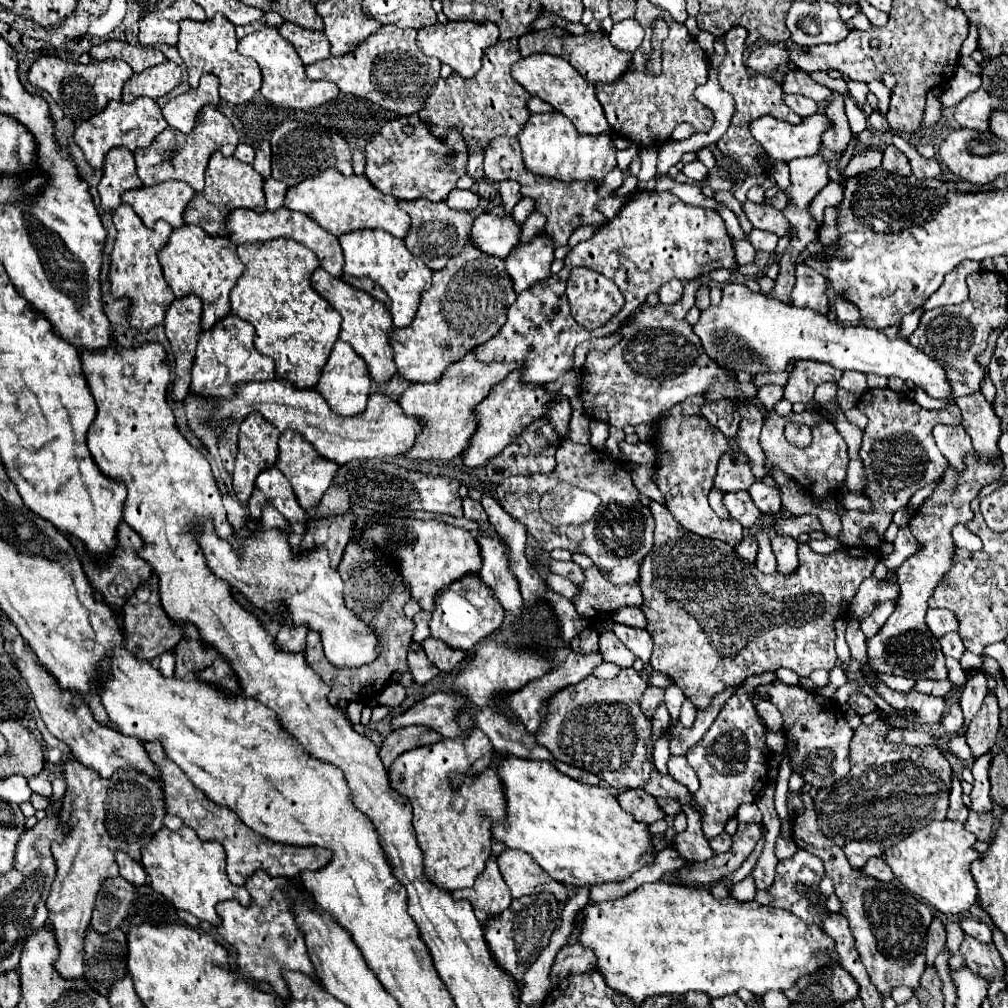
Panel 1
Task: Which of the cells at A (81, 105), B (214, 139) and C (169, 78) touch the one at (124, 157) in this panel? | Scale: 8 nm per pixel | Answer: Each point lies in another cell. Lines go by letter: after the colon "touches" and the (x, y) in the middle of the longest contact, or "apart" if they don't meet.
A: apart
B: touches (136, 168)
C: apart

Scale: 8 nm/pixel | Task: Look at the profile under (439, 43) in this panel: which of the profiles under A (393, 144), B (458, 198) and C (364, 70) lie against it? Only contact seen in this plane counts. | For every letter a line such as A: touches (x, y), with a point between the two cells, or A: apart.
A: apart
B: apart
C: touches (423, 51)

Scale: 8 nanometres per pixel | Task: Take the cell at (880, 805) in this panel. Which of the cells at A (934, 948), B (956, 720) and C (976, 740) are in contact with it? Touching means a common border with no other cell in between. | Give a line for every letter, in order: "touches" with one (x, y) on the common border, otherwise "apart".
A: apart
B: apart
C: apart

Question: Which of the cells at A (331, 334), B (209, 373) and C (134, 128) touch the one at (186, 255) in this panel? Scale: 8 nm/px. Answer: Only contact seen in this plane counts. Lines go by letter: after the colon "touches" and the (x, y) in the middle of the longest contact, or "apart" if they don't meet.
A: touches (237, 279)
B: touches (217, 321)
C: apart

